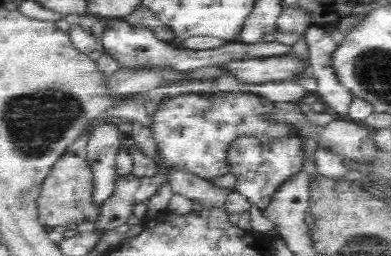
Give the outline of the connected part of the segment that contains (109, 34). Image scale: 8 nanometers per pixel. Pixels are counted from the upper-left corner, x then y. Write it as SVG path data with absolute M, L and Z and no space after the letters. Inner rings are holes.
M122 19L101 21L98 28L105 30L102 34L103 48L105 52L109 52L114 58L119 60L120 66L173 66L178 70L196 70L202 66L213 66L220 64L221 61L229 60L230 57L267 57L267 56L294 56L294 48L281 42L264 42L260 41L255 45L245 45L241 42L226 42L226 44L213 48L212 50L188 50L184 47L172 47L164 41L158 40L154 33L148 28L132 26L124 22Z

